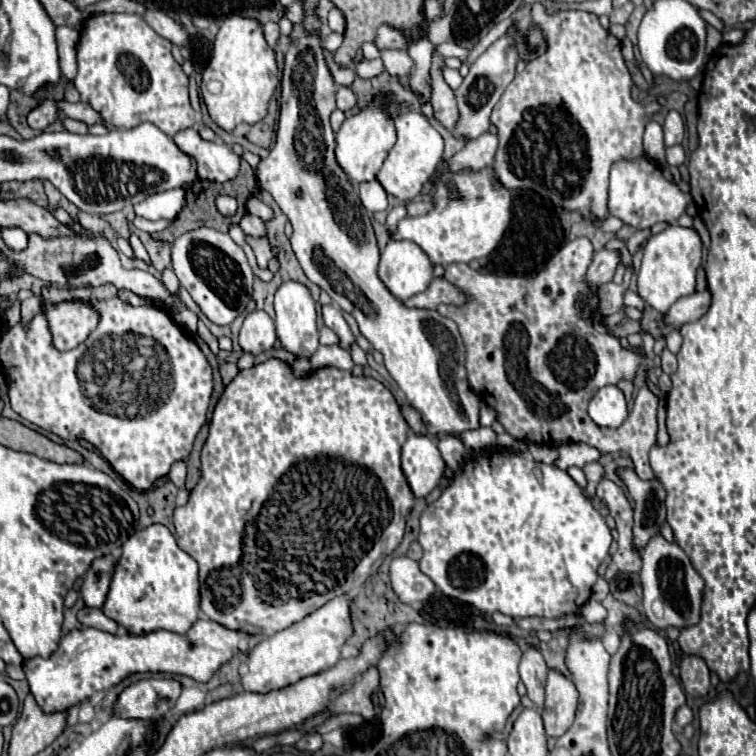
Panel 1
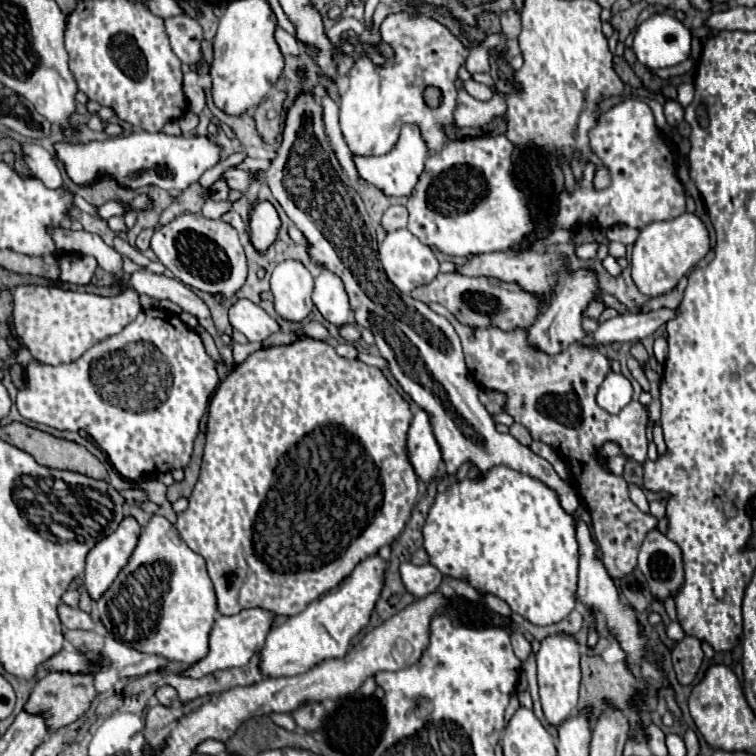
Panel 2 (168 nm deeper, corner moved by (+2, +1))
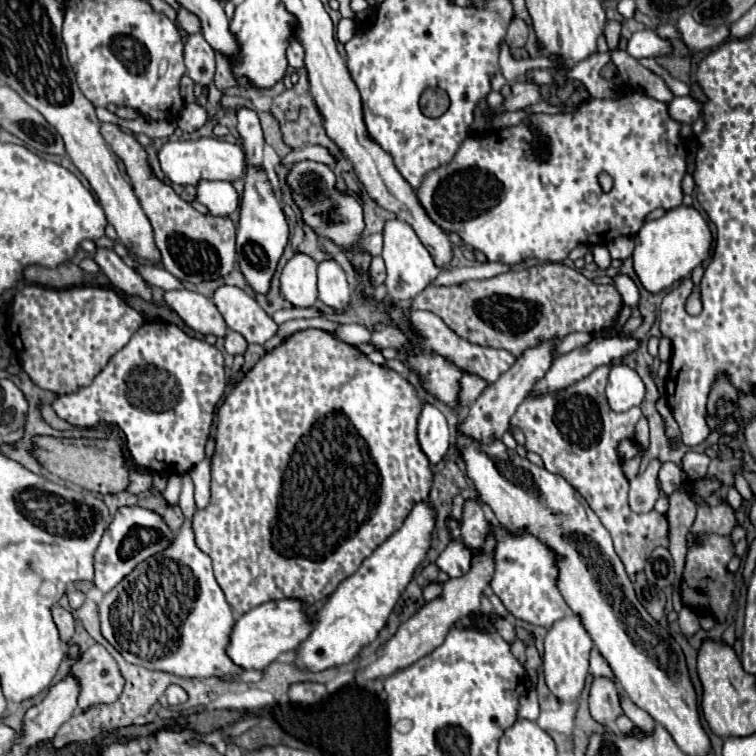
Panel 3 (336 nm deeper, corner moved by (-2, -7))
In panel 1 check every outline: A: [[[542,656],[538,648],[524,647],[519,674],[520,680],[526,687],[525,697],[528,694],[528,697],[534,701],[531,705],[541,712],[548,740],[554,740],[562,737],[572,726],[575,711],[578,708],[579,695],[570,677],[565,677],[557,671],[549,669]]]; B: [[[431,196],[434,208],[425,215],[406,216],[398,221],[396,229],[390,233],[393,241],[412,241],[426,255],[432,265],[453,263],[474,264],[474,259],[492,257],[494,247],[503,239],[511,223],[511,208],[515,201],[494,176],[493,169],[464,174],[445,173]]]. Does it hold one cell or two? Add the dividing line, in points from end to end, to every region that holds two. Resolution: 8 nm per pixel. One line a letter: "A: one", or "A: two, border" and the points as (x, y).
A: two, border (549, 669), (544, 689), (543, 707), (540, 711)
B: one

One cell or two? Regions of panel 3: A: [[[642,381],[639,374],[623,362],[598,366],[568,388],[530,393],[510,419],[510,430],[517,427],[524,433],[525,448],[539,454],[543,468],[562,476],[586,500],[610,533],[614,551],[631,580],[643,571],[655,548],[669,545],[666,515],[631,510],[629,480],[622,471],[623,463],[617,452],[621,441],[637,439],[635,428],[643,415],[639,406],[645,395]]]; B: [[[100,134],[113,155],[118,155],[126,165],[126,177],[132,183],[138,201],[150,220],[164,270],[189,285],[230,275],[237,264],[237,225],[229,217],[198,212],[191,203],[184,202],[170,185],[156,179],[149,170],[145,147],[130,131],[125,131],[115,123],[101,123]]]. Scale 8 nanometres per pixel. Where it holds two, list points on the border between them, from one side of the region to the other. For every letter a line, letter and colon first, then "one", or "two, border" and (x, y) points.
A: two, border (610, 365), (604, 386), (607, 404), (619, 412), (638, 407)
B: one

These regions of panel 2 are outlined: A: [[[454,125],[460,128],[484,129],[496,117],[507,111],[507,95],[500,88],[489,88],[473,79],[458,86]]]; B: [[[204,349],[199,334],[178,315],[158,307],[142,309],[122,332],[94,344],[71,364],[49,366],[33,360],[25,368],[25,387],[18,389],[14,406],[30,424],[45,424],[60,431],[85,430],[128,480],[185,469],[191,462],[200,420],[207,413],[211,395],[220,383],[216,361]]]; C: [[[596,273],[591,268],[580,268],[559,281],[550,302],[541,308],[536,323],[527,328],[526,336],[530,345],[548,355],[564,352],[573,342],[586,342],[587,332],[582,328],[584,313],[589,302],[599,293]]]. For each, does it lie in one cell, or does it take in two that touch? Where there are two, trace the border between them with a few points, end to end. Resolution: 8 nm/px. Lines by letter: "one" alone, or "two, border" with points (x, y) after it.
A: two, border (460, 85), (474, 97), (482, 100), (488, 99), (493, 94), (494, 88)
B: one
C: one

